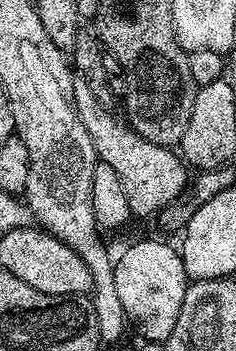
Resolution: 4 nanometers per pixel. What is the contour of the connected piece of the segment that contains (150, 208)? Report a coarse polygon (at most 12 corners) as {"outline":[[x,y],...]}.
{"outline":[[81,79],[74,106],[135,218],[186,191],[173,148],[141,137]]}

